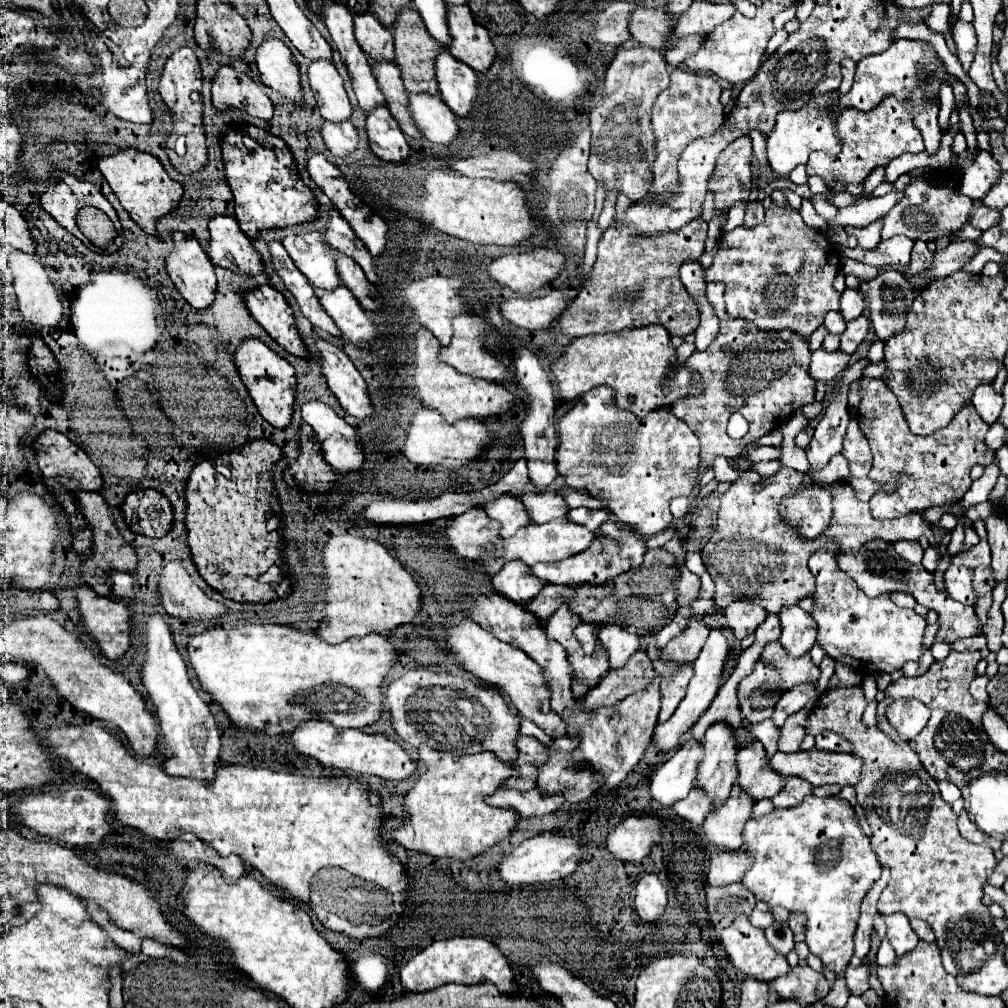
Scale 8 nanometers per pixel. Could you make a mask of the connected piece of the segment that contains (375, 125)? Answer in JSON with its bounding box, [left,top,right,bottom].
[367,106,411,164]

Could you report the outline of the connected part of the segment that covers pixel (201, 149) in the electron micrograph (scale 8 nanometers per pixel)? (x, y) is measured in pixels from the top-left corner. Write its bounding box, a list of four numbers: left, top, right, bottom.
[165,128,207,174]

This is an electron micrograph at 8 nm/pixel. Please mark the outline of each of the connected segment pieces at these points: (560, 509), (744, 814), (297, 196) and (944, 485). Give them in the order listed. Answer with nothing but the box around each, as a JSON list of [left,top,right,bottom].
[[517,490,569,524],[703,784,755,850],[221,126,319,240],[859,378,995,518]]

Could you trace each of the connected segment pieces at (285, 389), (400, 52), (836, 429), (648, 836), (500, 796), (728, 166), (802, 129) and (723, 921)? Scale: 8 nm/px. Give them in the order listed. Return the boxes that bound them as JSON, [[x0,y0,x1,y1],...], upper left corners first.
[[235,340,297,428],[393,6,441,96],[805,358,871,470],[607,816,661,862],[487,790,565,818],[707,136,753,226],[767,92,841,176],[707,882,755,930]]

